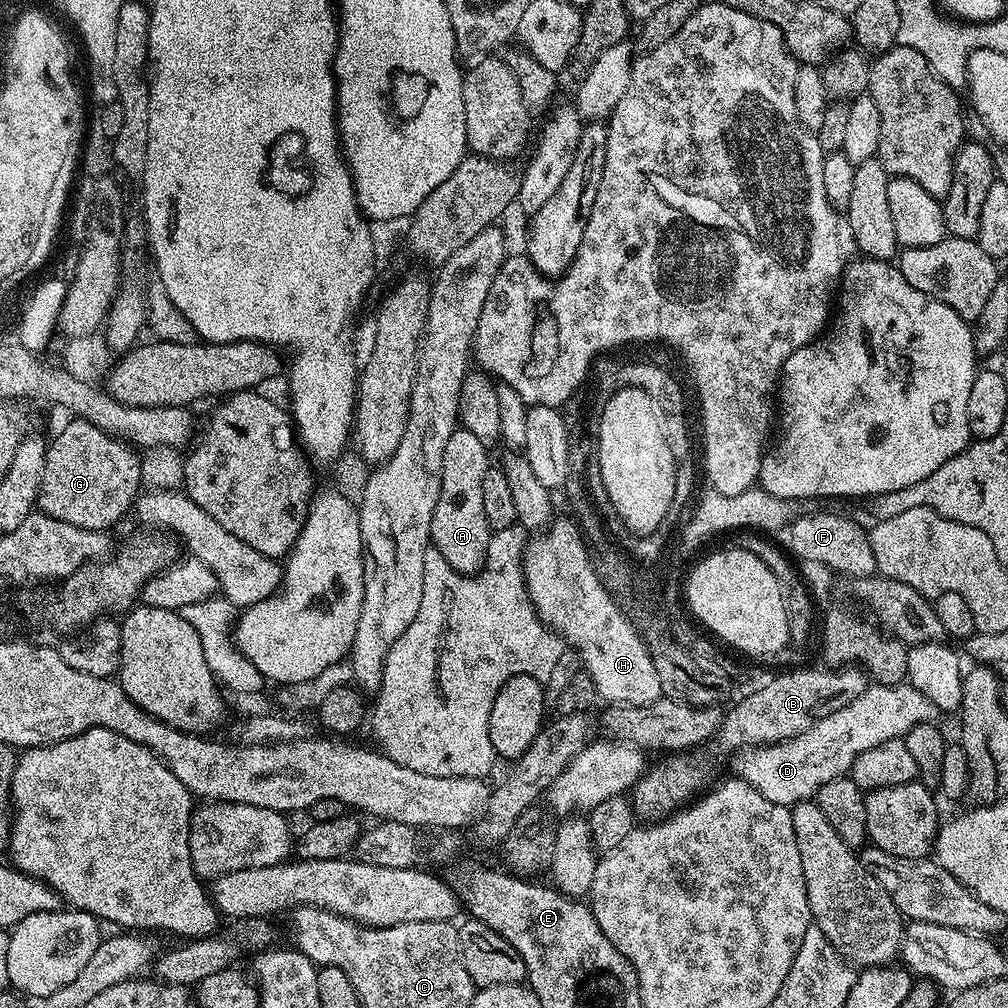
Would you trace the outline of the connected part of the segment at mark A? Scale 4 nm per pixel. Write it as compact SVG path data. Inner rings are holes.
M462 427L450 434L442 454L442 490L434 506L430 544L442 558L446 558L446 562L450 562L450 566L454 566L454 570L465 574L475 574L484 567L488 543L494 535L482 511L482 478L490 466L488 456L489 449L478 442L475 434Z

